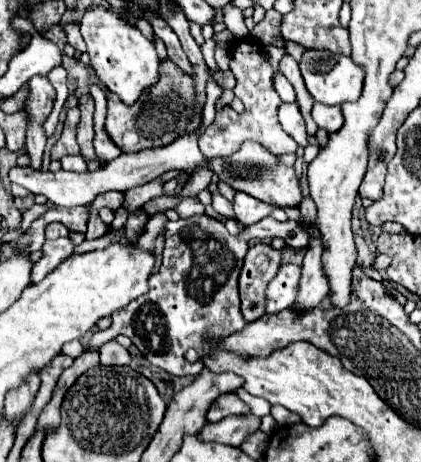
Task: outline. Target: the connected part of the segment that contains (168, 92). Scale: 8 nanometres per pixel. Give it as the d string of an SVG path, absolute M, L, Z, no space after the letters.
M168 56L160 62L158 82L144 90L144 94L134 104L124 104L120 98L106 90L108 116L106 132L124 152L140 152L144 148L160 148L172 144L176 138L186 134L188 124L194 120L196 90L194 80L180 66L176 66Z

